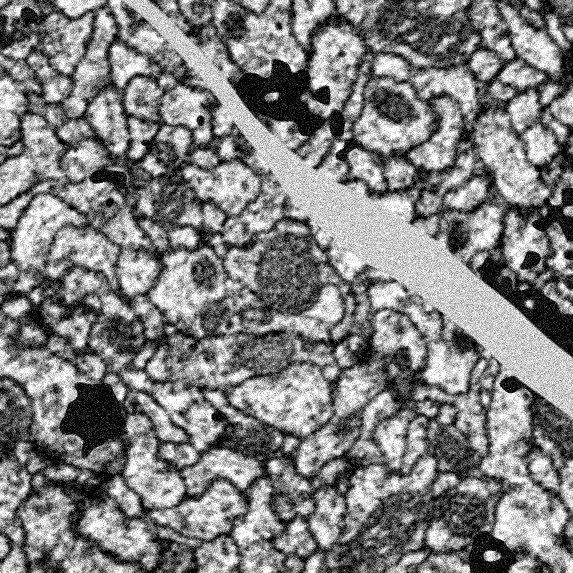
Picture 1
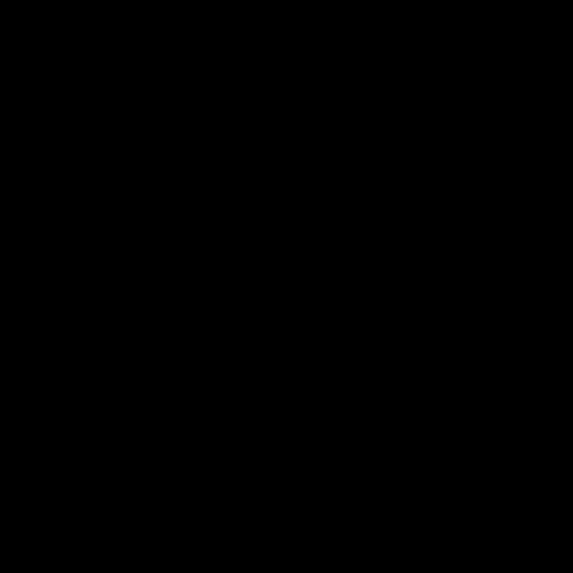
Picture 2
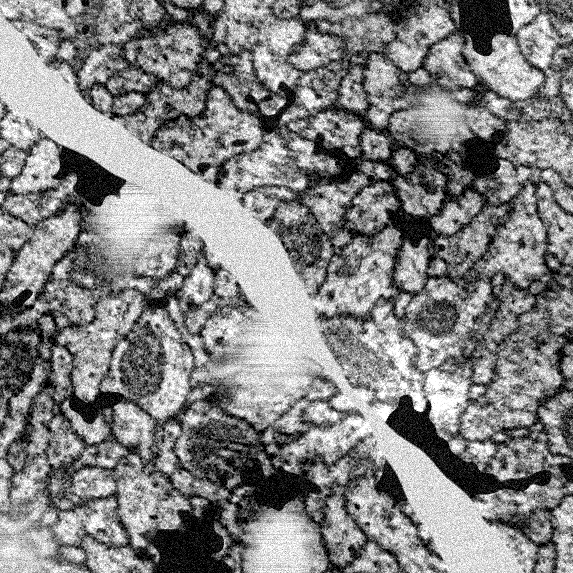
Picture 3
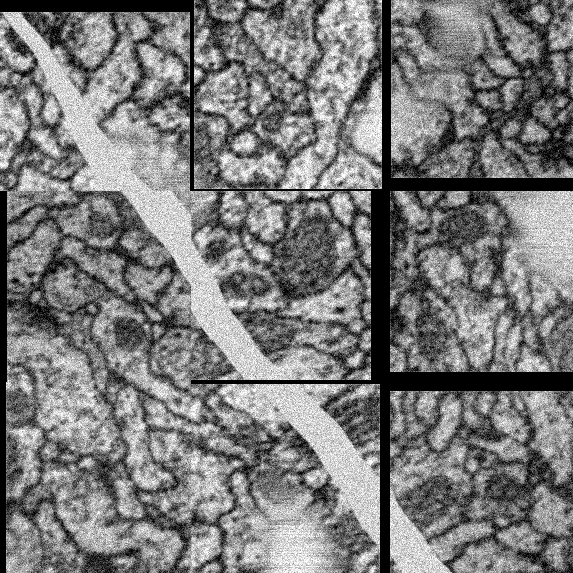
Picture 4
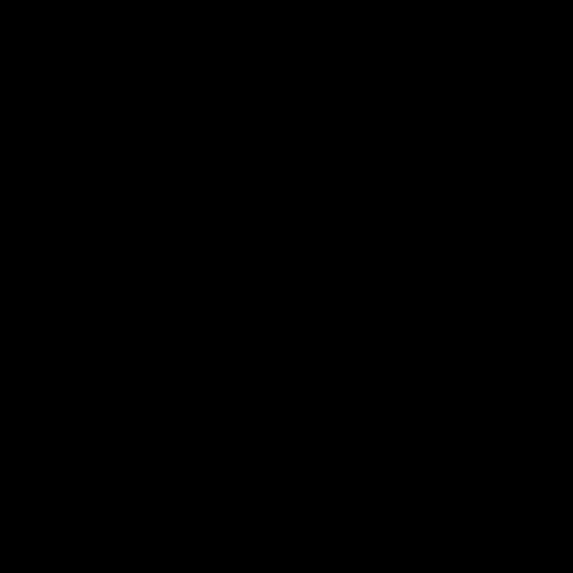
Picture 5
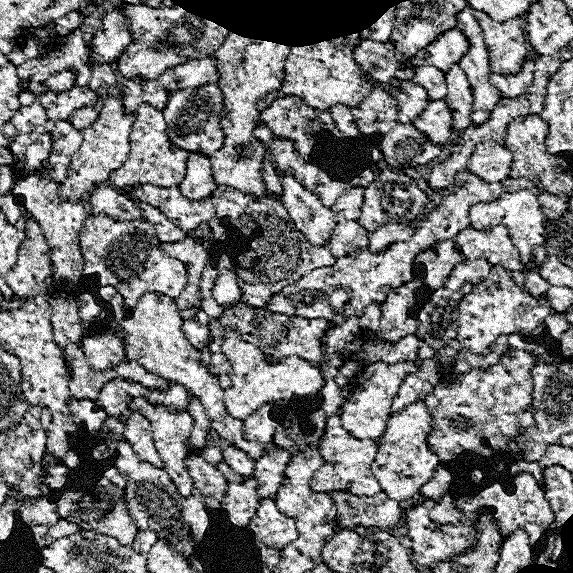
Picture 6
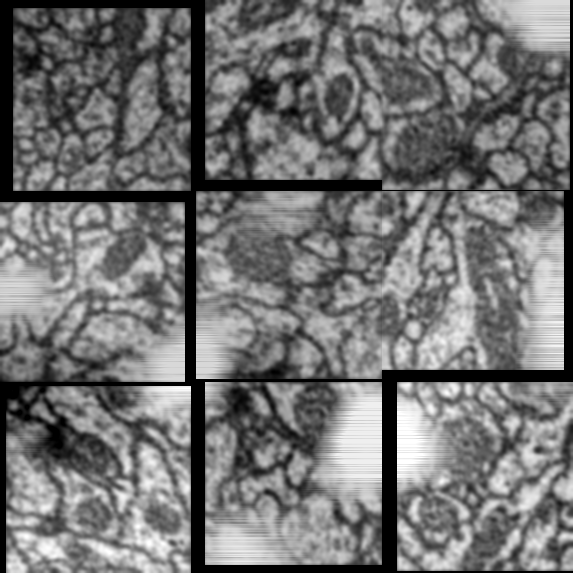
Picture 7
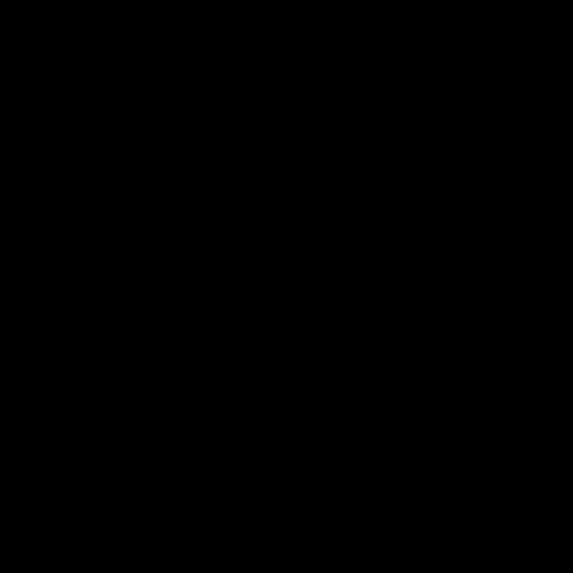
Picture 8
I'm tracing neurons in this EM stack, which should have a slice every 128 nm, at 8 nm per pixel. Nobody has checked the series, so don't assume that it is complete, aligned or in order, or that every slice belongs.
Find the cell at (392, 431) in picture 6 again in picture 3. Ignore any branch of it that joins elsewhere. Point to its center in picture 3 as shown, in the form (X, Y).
(447, 387)

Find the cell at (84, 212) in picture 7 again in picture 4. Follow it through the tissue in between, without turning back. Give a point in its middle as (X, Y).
(457, 197)

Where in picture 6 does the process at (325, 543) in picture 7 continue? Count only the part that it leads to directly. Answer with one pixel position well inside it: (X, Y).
(270, 527)

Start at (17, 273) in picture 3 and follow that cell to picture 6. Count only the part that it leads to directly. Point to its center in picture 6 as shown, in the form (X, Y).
(105, 148)

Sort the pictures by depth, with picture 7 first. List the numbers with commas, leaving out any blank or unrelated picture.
7, 6, 1, 4, 3

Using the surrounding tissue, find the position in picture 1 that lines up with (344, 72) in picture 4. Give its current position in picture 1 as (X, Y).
(330, 78)

